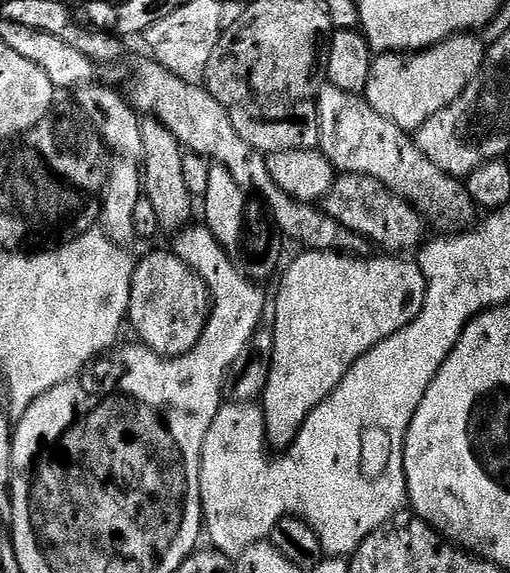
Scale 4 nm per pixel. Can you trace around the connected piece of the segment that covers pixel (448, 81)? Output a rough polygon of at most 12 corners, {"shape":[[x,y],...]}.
{"shape":[[479,35],[370,66],[368,104],[412,134],[484,67]]}

